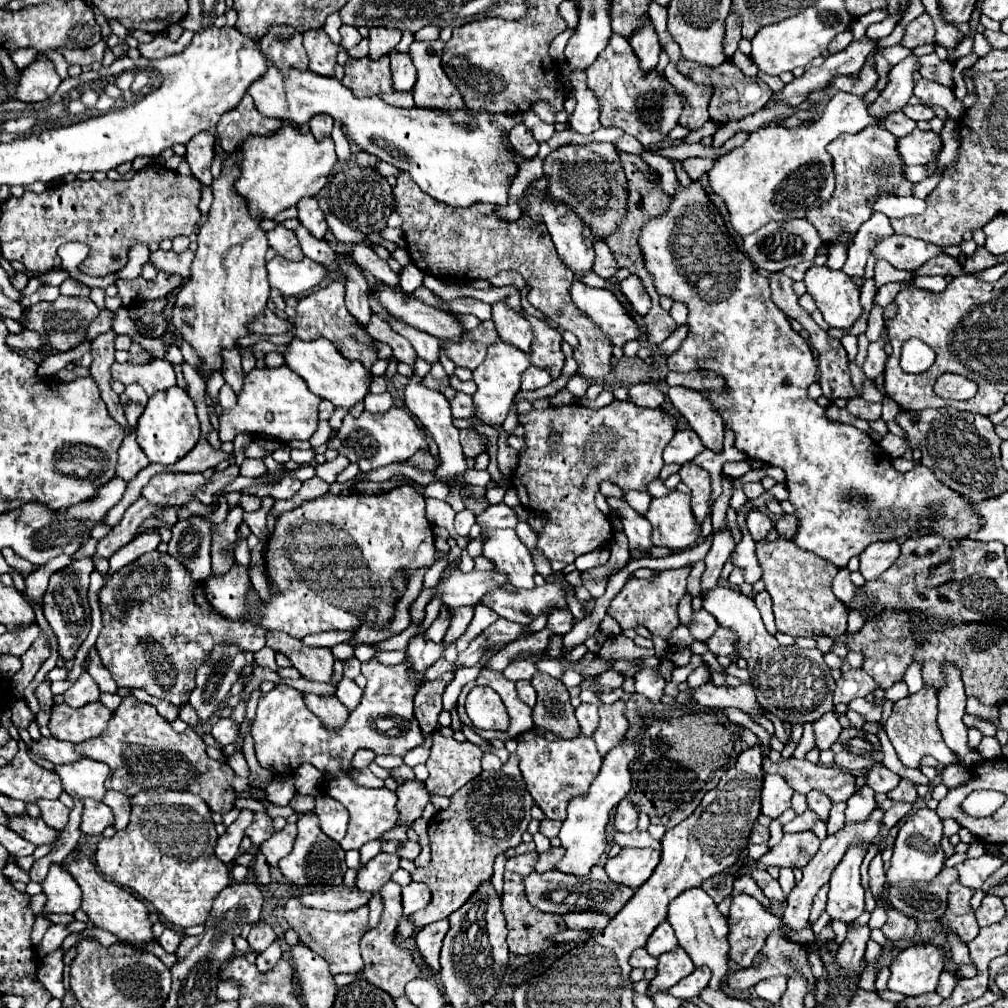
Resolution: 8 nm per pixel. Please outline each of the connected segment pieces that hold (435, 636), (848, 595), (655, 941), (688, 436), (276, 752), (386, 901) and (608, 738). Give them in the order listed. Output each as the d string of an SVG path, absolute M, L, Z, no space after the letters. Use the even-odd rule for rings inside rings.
M441 607L441 613L439 613L439 617L431 623L431 627L425 631L425 637L427 639L431 639L431 641L437 641L437 643L441 643L443 641L443 637L445 637L445 633L447 633L447 629L449 629L449 625L451 625L451 615L447 615L449 611L447 611L447 607Z
M843 567L843 569L839 569L839 573L835 575L835 579L833 579L833 593L845 603L845 605L849 605L849 601L853 599L853 595L855 595L855 585L851 583L851 579L849 579L849 569L847 567Z
M663 921L663 923L651 933L651 937L647 939L645 949L647 949L653 957L659 957L661 953L675 949L675 945L679 945L679 943L677 943L677 937L675 937L675 931L671 929L669 921Z
M681 429L667 443L667 447L663 451L663 459L665 459L665 463L679 463L679 465L683 465L687 461L693 461L693 457L697 453L701 453L703 449L705 449L705 445L699 441L695 431Z
M371 659L367 663L361 663L361 673L365 675L367 679L367 685L363 689L363 699L359 701L359 705L349 713L349 719L345 721L343 727L339 729L327 729L319 717L315 717L303 701L303 695L293 689L293 687L287 687L287 685L275 685L269 693L261 693L259 697L259 705L257 705L257 717L253 721L253 739L255 739L255 753L257 753L257 761L263 769L267 769L271 775L293 775L301 763L313 763L317 769L322 773L322 777L331 776L331 778L322 778L322 788L329 797L337 799L339 803L343 803L343 807L347 807L349 815L351 815L351 821L349 821L349 829L347 829L347 835L345 839L341 841L341 847L345 851L349 849L361 849L367 841L373 841L373 839L379 839L385 831L393 829L395 827L395 821L399 817L399 811L395 809L397 805L397 795L385 787L381 789L367 789L367 787L361 787L357 785L351 776L351 759L357 749L371 749L379 755L405 755L409 749L417 747L423 743L423 735L421 735L421 729L413 717L413 697L415 697L415 691L417 687L409 681L407 677L407 663L401 663L401 665L381 665L377 659ZM379 717L399 717L403 719L405 723L405 729L391 737L391 735L385 735L385 733L379 733L371 727L371 723Z
M389 881L381 887L379 895L381 895L381 901L383 901L383 907L385 907L383 915L381 915L381 921L375 929L367 931L361 939L361 957L363 957L363 963L365 963L363 973L365 973L365 979L369 983L381 987L391 997L401 997L401 995L405 995L405 983L409 983L411 979L415 979L419 975L419 965L413 961L411 953L395 941L395 927L397 927L399 917L403 913L401 887L395 881Z
M621 699L611 705L603 705L599 709L601 723L599 729L593 733L593 741L597 743L601 757L605 757L615 745L619 745L619 737L623 737L629 727L623 711L625 711L625 701Z

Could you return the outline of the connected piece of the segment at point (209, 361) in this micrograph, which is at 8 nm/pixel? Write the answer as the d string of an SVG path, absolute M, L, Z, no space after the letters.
M223 169L211 183L213 205L207 221L199 229L199 247L191 263L193 275L181 287L173 305L173 325L203 359L205 377L209 377L213 369L221 369L221 349L233 349L239 337L251 335L247 323L265 309L271 289L265 271L269 243L261 229L263 217L251 217L251 213L247 213L243 197L235 193L235 177L239 177L235 169Z

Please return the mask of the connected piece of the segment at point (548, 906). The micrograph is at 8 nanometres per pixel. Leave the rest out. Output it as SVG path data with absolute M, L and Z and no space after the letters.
M593 867L591 873L585 877L573 877L573 875L559 873L559 871L547 871L547 873L533 871L523 879L523 885L525 885L527 899L535 909L545 911L545 913L559 913L559 915L569 913L573 909L597 909L597 911L603 911L609 917L613 917L635 893L629 887L609 881L605 869L601 869L601 867Z

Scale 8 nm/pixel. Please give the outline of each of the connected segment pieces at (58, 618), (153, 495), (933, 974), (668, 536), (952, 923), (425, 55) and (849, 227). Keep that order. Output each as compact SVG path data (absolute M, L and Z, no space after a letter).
M89 557L73 561L69 567L65 567L63 571L57 571L51 577L47 593L43 597L45 619L49 621L51 629L57 635L59 655L65 661L75 657L77 649L87 639L89 629L91 629L91 611L89 611L89 603L87 603L87 589L89 589L89 575L91 575L91 571L93 571L93 563L91 563Z
M161 473L151 477L141 495L147 497L151 505L185 507L193 501L195 491L207 483L209 479L205 479L203 473Z
M909 945L891 961L889 989L907 997L935 991L945 965L945 951L935 945Z
M677 489L661 499L651 499L645 517L653 527L651 543L657 547L683 551L699 539L701 525L693 517L691 499Z
M955 881L955 885L951 885L951 889L949 889L947 911L941 917L941 923L947 923L951 929L955 929L963 943L973 941L979 933L975 913L971 911L971 905L969 905L973 895L975 895L975 891L971 887L965 887L959 881Z
M413 41L409 45L409 55L417 69L417 83L413 87L413 99L417 107L429 109L445 109L457 111L463 109L465 103L451 83L447 73L441 67L443 41Z
M869 125L867 129L851 135L843 133L835 141L827 145L827 151L833 157L835 175L837 175L837 187L823 205L817 209L811 209L807 213L807 221L815 225L815 229L821 233L821 239L827 243L833 243L839 237L839 231L849 233L849 241L855 235L857 227L865 223L873 211L869 209L869 201L877 195L887 195L887 191L895 189L903 179L903 163L895 151L897 139L879 125Z

